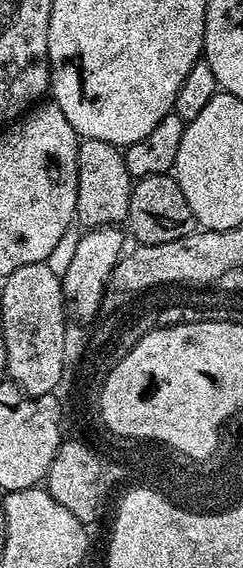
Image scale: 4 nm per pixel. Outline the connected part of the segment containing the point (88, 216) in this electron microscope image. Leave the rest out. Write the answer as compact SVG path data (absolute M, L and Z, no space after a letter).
M85 139L78 144L75 154L77 175L77 215L82 226L120 226L129 215L129 200L135 184L125 166L125 154L118 146L99 139Z

